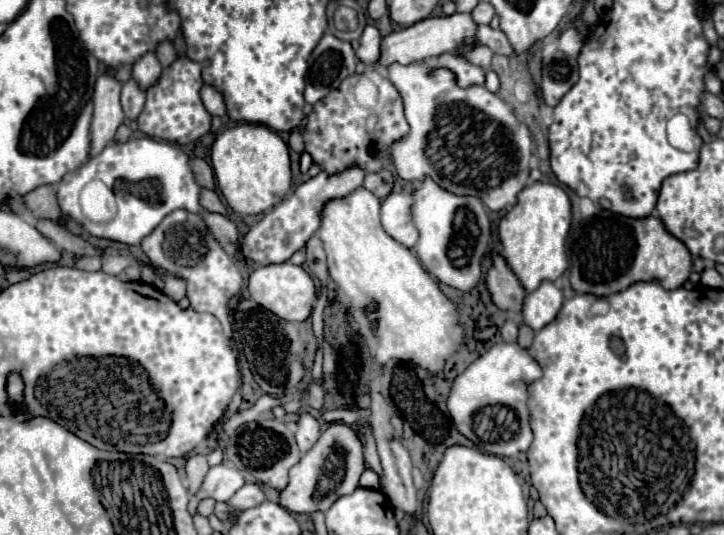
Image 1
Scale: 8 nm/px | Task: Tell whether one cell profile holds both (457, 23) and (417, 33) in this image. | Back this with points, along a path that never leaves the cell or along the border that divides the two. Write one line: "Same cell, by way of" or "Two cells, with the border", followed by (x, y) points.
Same cell, by way of (437, 24)

